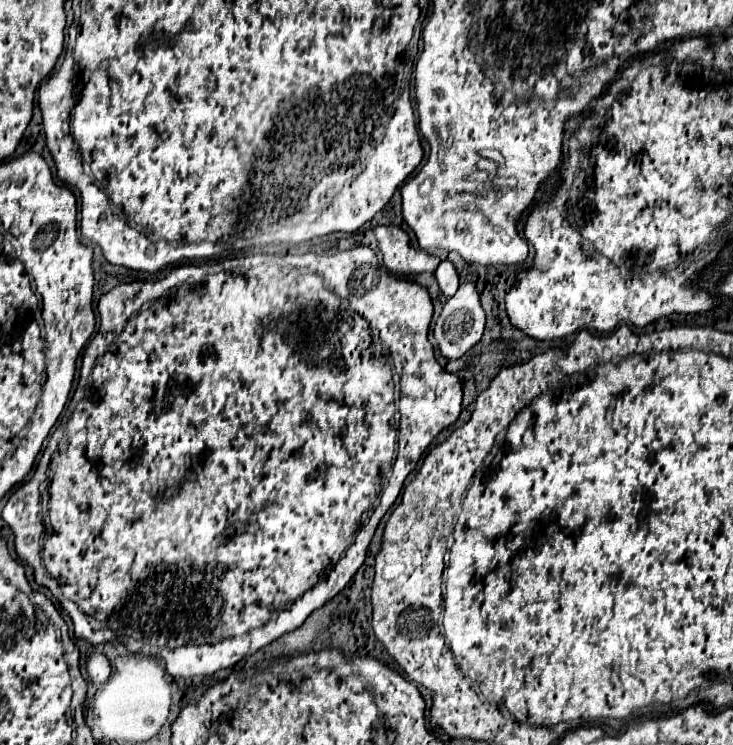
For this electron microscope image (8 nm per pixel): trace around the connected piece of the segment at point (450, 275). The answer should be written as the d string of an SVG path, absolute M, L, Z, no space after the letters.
M443 260L439 264L439 268L435 270L435 276L437 276L437 282L439 282L441 292L451 298L457 292L457 288L459 288L459 276L457 276L455 266L449 260Z

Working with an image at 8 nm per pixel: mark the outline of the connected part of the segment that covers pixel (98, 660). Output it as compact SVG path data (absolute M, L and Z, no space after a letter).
M93 654L87 660L87 674L95 686L101 686L111 676L111 664L103 654Z

